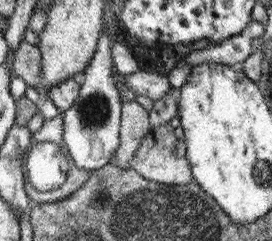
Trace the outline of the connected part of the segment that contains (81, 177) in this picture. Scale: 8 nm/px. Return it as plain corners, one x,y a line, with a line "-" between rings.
63,143
63,147
61,147
61,145
57,145
57,147
63,149
63,153
65,153
65,157
67,157
67,179
63,181
61,187
57,187
57,189
53,189
53,191
45,191
45,193
35,191
35,189
27,183
27,179
23,179
25,193
27,193
27,199
31,199
31,203
57,203
57,201
63,201
63,199
67,199
71,193
75,193
77,189
81,189
81,187
85,185
85,181
89,179
87,173
77,171
77,167
71,163
71,157
67,155
65,143

